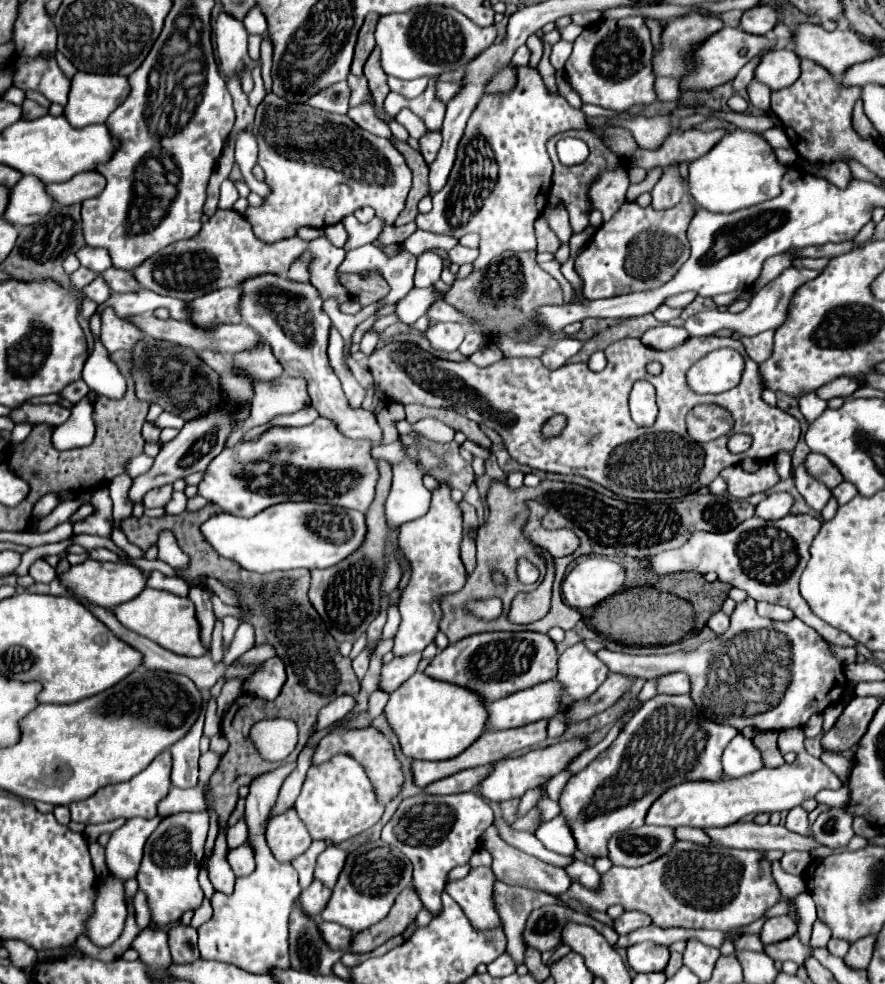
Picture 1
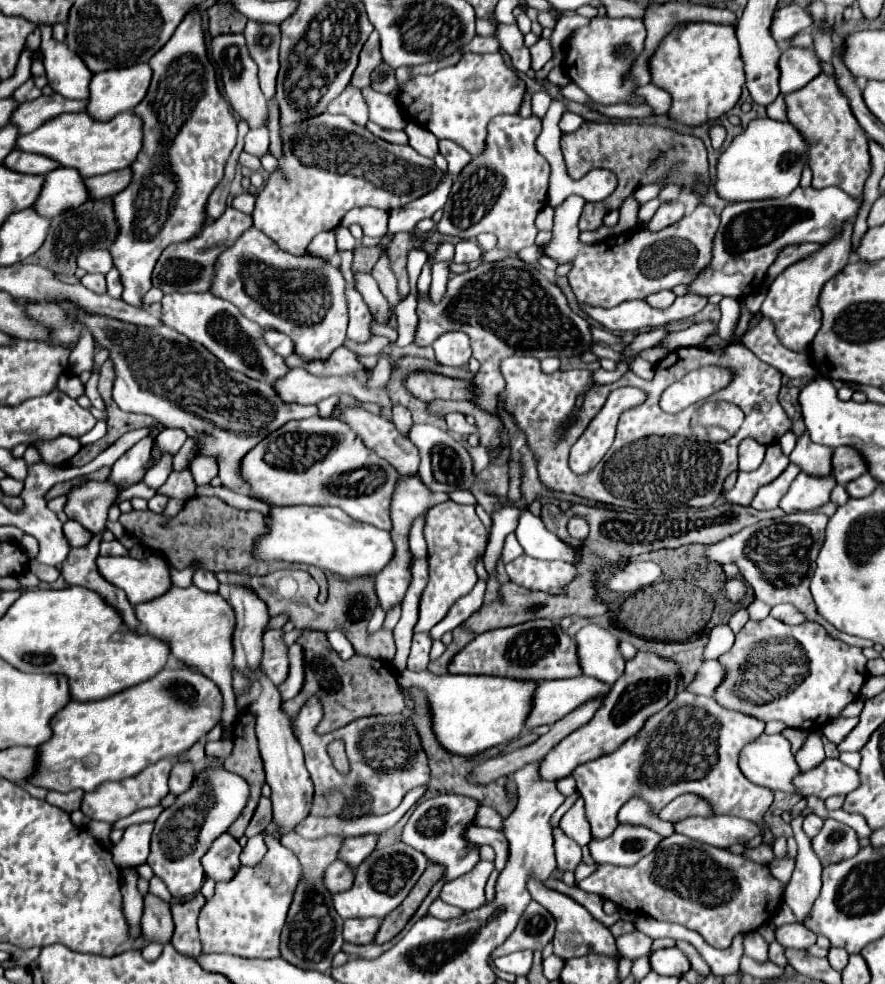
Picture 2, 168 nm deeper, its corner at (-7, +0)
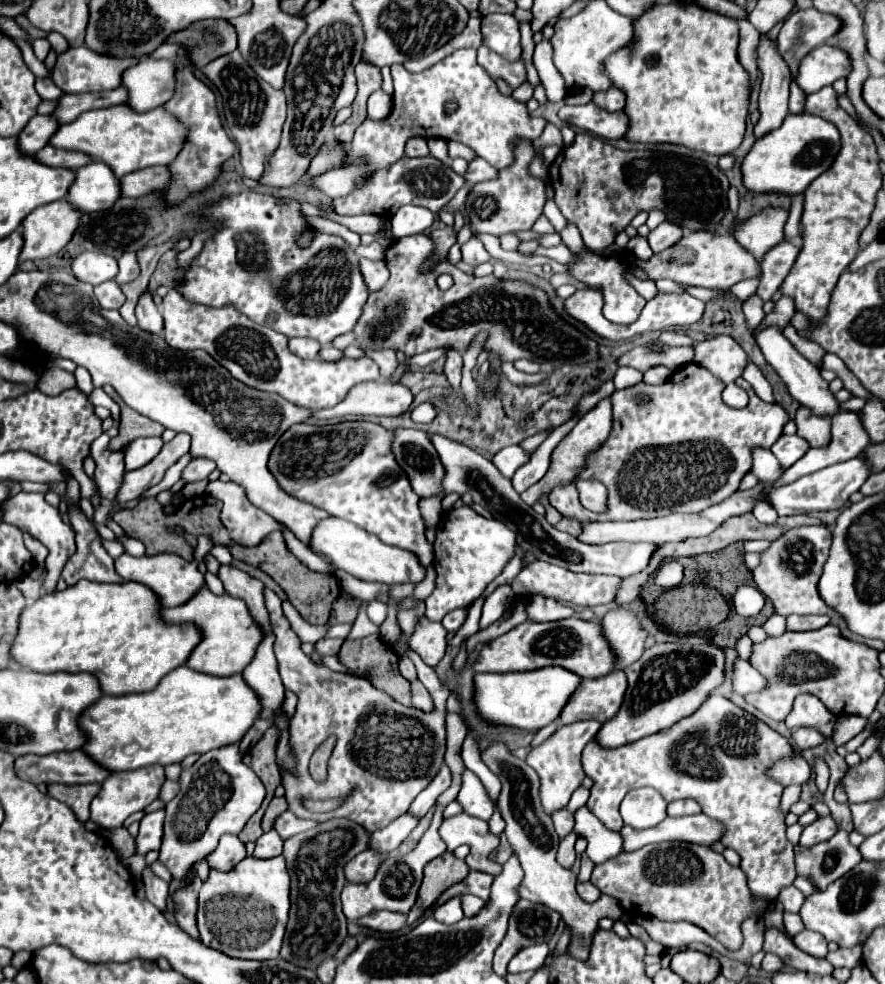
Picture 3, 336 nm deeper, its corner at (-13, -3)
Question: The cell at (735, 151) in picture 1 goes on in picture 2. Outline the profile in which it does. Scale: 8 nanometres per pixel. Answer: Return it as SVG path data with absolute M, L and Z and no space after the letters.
M771 118L751 120L747 130L733 138L733 142L719 154L715 192L727 202L783 198L799 186L803 164L807 162L809 144L789 122Z

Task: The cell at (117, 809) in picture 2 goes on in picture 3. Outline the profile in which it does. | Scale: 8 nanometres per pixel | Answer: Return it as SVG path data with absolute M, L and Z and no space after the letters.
M147 765L137 771L127 773L113 773L109 779L105 779L99 795L91 803L91 821L97 823L101 829L117 829L123 825L123 821L135 813L145 809L151 801L157 799L159 787L165 781L165 773L161 765Z

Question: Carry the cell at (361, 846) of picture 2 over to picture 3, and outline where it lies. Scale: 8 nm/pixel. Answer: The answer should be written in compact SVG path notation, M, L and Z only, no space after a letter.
M405 813L399 819L395 819L391 825L387 825L381 831L371 833L371 847L379 849L381 853L391 853L393 849L397 849L401 845L403 839L407 839L407 835L419 825L419 817Z

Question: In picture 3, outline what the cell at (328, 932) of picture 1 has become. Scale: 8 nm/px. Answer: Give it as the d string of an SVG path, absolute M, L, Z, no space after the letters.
M373 911L373 915L365 915L357 923L361 927L369 927L379 933L389 933L389 931L393 933L405 925L405 919L407 919L407 915L401 915L395 911Z

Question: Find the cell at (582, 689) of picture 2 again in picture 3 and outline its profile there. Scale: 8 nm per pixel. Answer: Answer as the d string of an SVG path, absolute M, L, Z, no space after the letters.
M613 671L599 679L583 679L561 713L561 723L575 723L595 719L607 723L621 707L627 691L627 677L623 671Z

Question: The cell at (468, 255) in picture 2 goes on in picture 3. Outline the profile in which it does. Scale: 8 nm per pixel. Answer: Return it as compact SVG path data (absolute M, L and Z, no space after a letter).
M471 237L467 243L461 245L461 255L463 255L463 261L469 263L469 265L479 265L479 263L485 263L485 261L491 261L491 255L485 251L483 243L475 237Z

